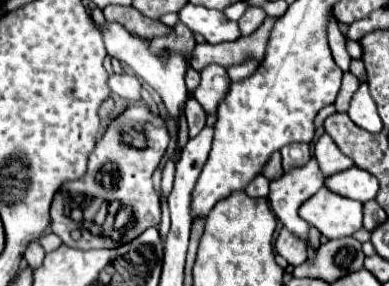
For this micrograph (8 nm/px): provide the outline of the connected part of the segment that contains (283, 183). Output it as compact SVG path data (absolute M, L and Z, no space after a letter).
M316 157L308 163L284 171L280 179L270 181L270 207L274 215L284 223L284 227L304 241L308 241L308 223L300 219L300 205L310 199L320 187L324 187L324 175L318 167Z

